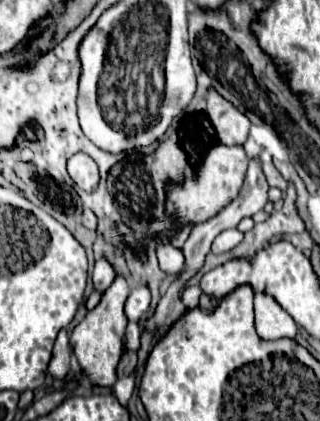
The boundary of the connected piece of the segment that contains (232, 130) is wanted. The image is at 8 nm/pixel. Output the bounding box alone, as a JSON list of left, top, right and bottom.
[208,90,250,146]

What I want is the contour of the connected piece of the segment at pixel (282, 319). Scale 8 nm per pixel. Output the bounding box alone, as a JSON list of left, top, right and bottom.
[254,292,298,340]

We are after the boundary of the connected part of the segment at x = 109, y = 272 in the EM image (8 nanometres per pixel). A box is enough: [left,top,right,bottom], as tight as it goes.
[92,258,116,292]

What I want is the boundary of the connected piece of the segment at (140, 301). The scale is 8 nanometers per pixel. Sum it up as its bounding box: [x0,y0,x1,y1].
[124,286,150,322]

